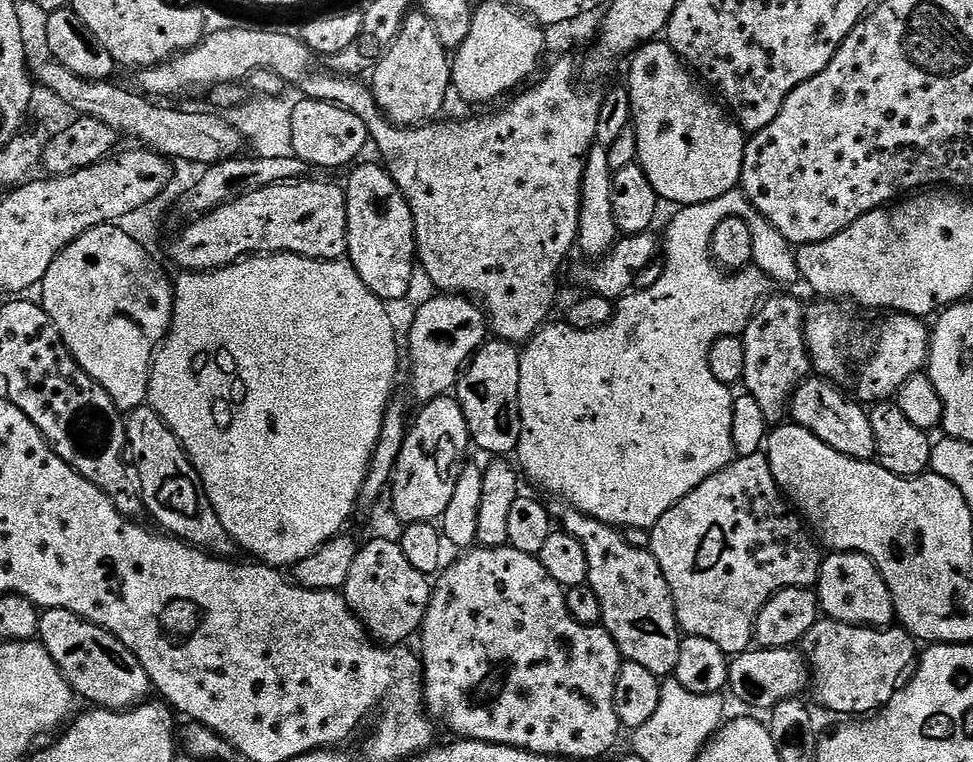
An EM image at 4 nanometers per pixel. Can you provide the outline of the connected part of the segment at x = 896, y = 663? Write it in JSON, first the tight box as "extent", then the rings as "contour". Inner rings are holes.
{"extent":[802,618,918,718],"contour":[[[831,618],[817,620],[802,641],[803,655],[814,675],[817,702],[844,716],[840,718],[864,718],[875,713],[892,701],[905,679],[904,671],[913,667],[918,656],[916,644],[917,637],[903,626],[848,624]]]}

